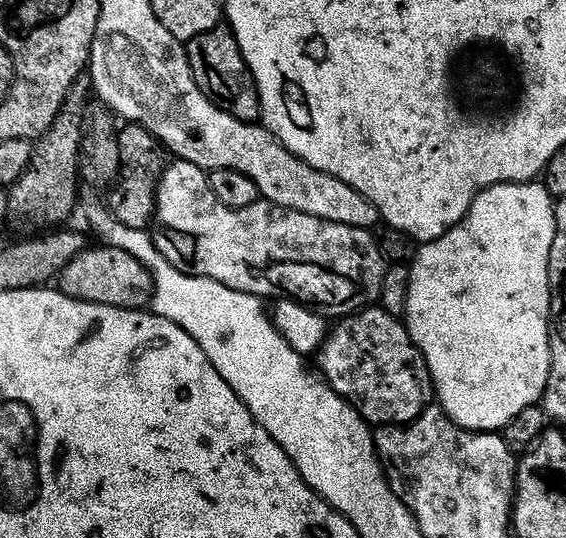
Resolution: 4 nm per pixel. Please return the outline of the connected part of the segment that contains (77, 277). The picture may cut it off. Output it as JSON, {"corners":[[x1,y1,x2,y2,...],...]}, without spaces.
{"corners":[[106,245,84,247,81,253,77,253,77,257,73,257,73,261,69,261,69,265,59,270,57,287,69,297,101,305,143,309,151,302,149,269,145,269,145,265,137,261,137,257,125,253,125,249]]}

